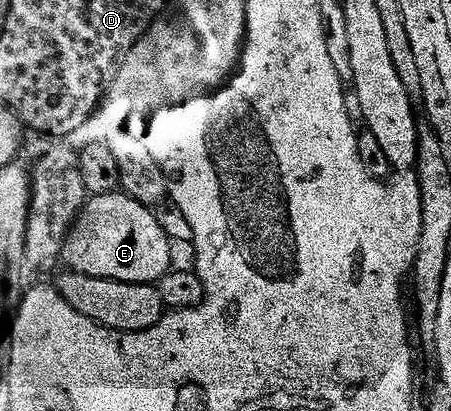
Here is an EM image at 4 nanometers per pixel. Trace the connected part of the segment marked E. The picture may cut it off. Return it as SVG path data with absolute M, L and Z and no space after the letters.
M120 192L115 194L95 194L86 201L81 215L73 221L69 235L65 241L63 262L72 273L86 274L99 280L119 280L131 284L148 282L155 284L159 279L174 269L174 243L170 242L167 232L159 224L156 213L150 207L139 204L139 200L131 200L131 196Z

